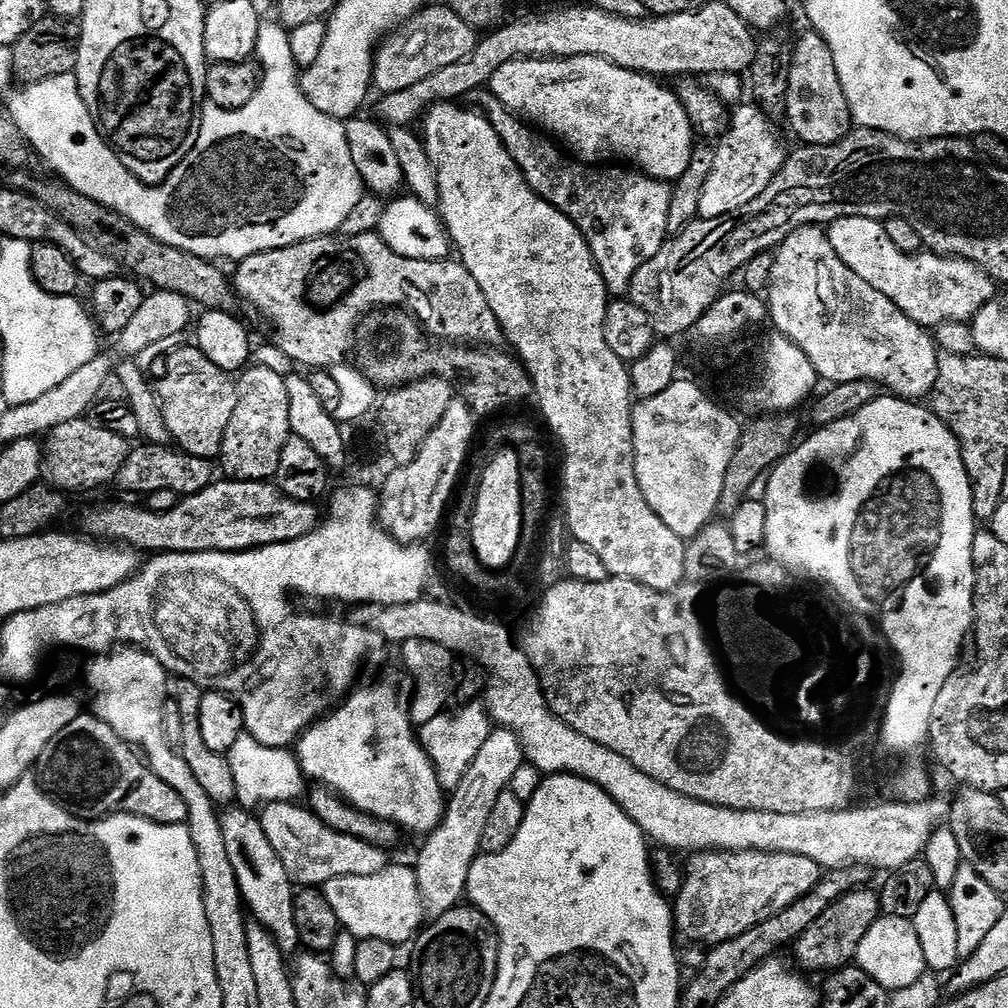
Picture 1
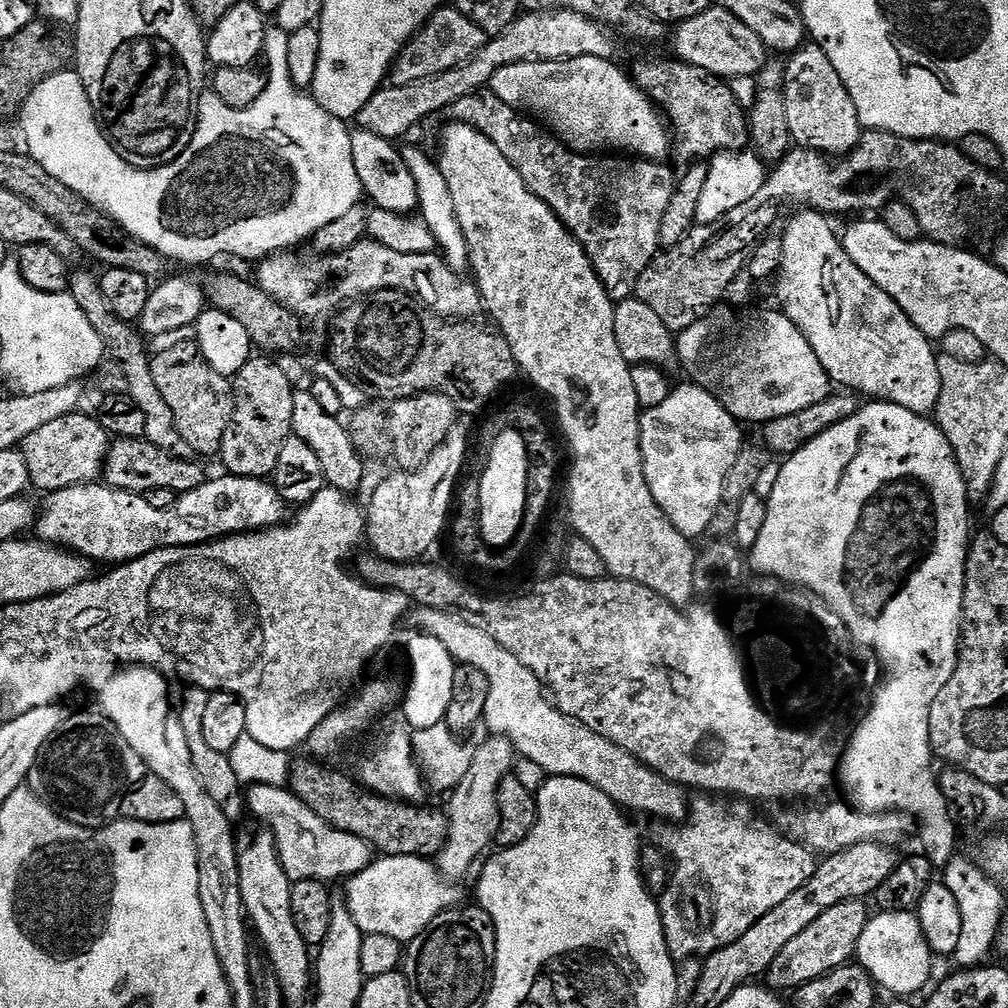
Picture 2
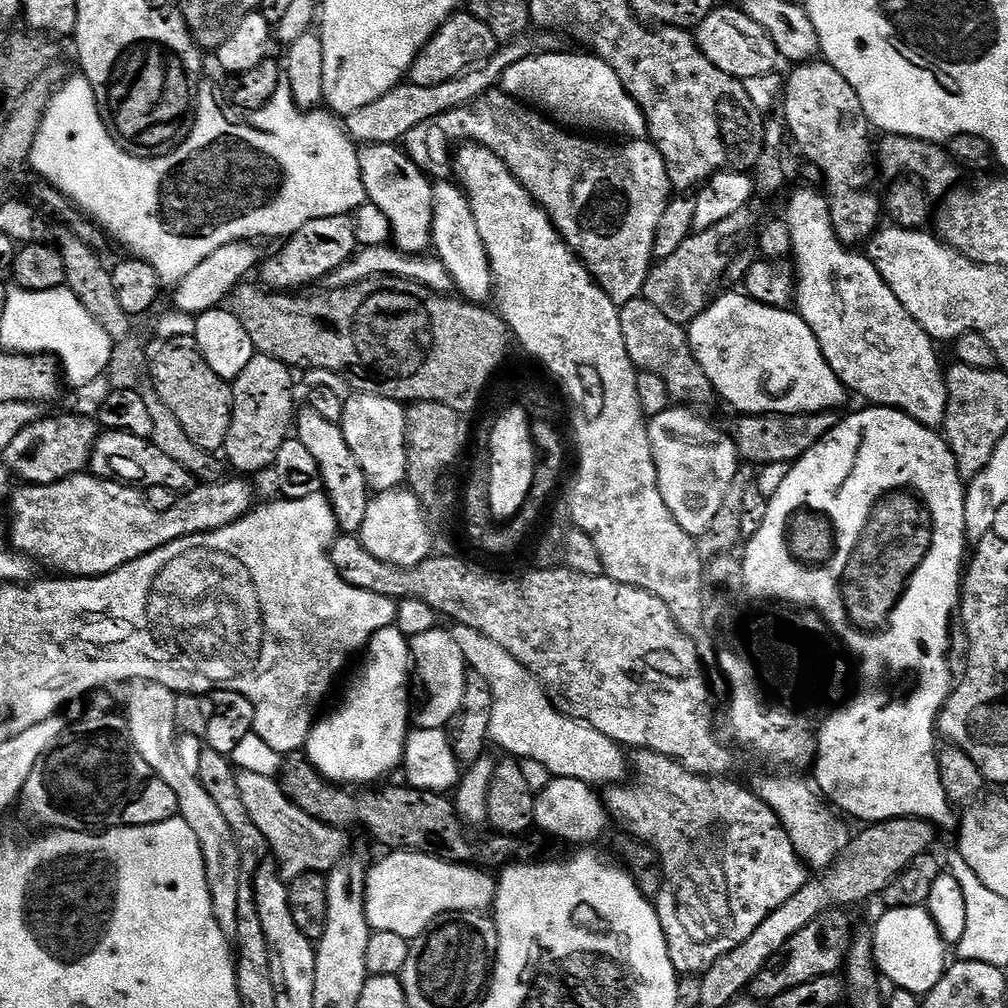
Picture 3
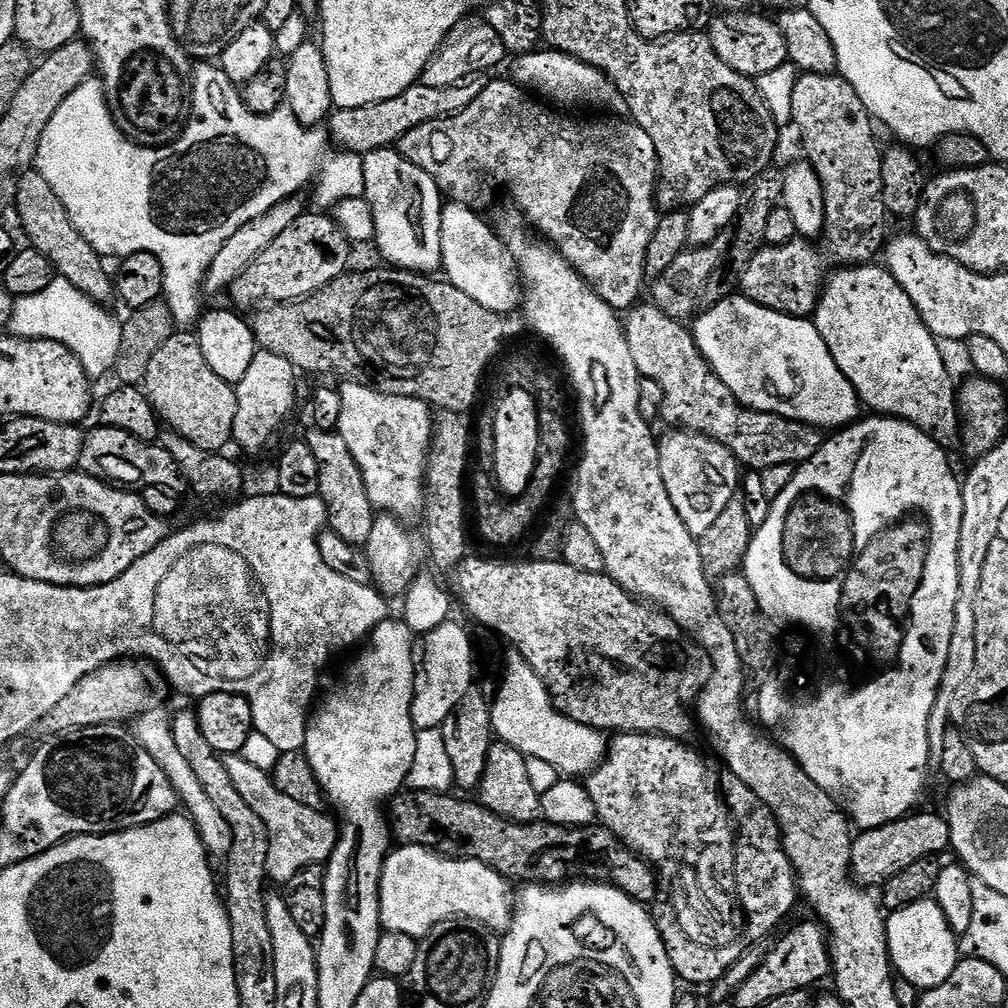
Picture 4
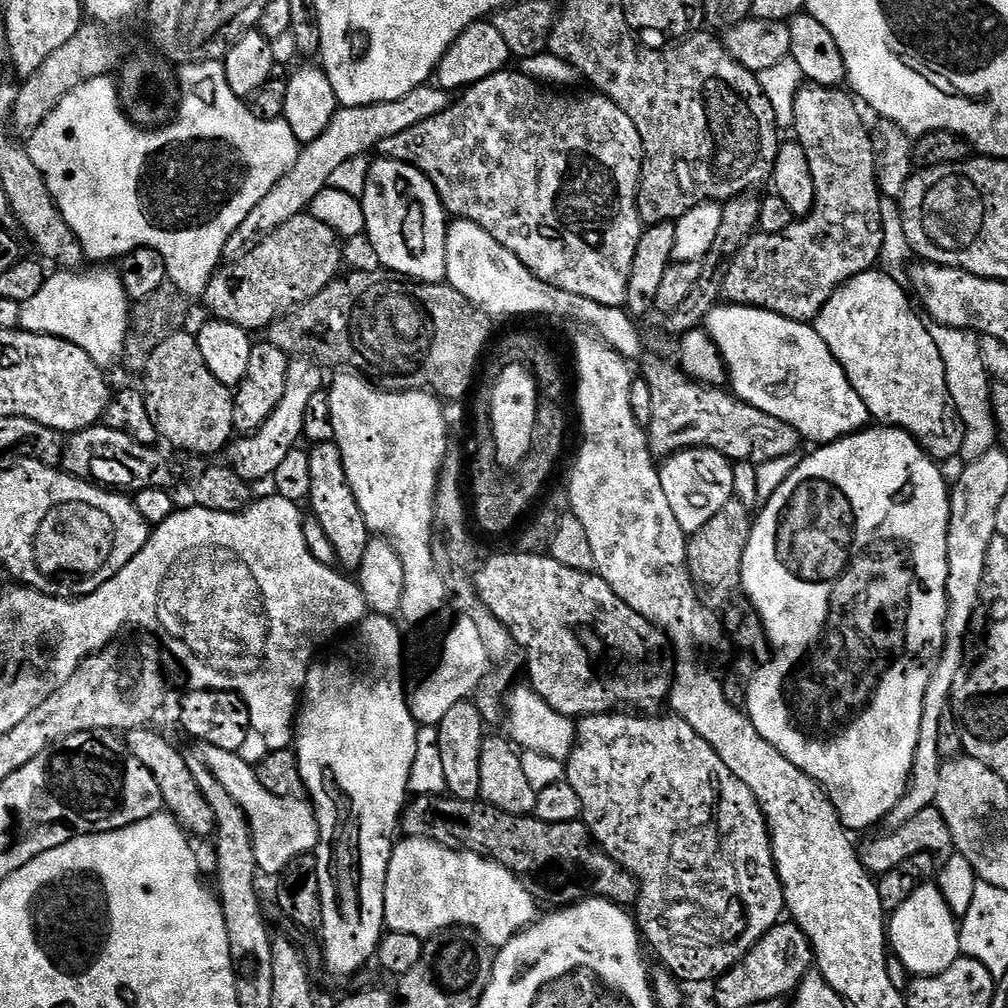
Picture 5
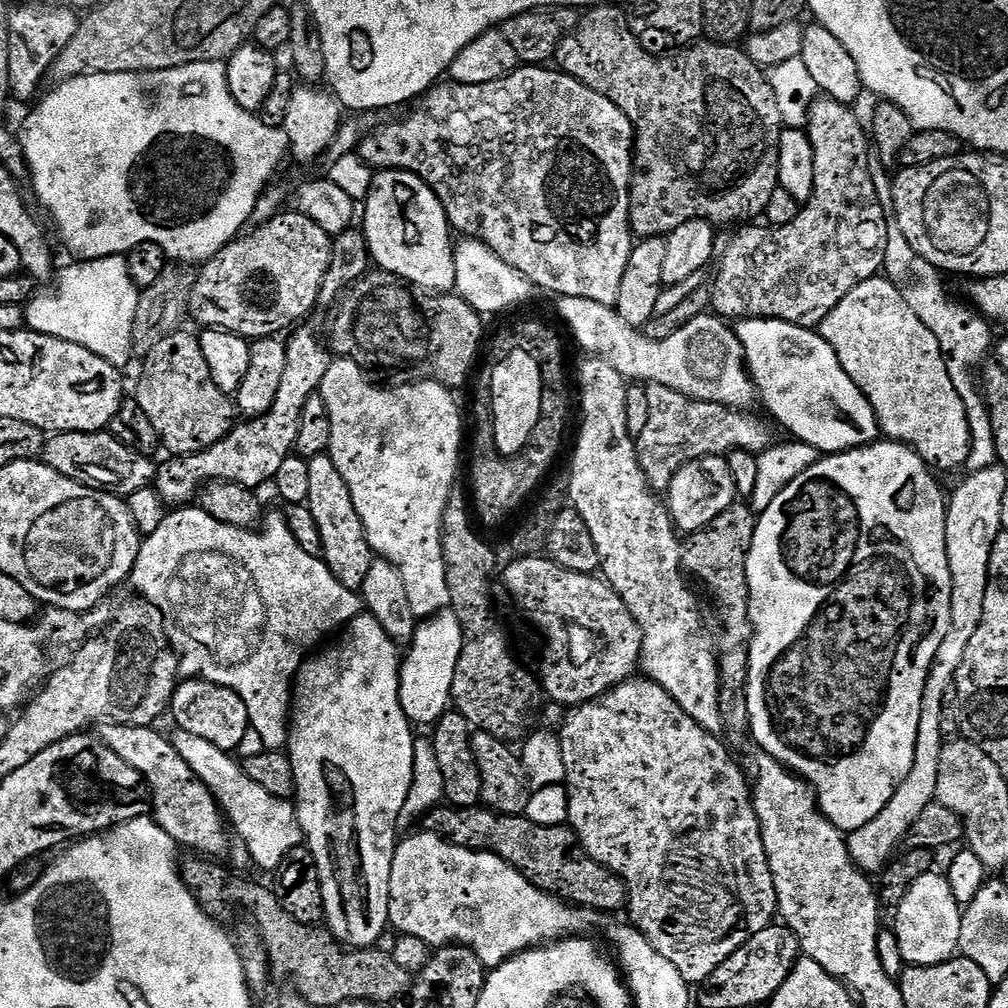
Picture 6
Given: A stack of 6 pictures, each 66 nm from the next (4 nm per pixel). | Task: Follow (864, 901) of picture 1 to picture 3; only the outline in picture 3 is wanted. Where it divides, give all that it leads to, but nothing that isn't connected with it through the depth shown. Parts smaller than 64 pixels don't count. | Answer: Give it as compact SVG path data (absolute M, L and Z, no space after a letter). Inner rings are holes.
M840 910L825 912L810 926L798 930L790 942L786 942L764 969L752 980L750 985L751 999L757 1002L771 1002L778 994L790 990L794 986L802 986L802 982L810 982L819 976L830 976L841 971L845 963L847 949L850 944L848 936L848 920Z

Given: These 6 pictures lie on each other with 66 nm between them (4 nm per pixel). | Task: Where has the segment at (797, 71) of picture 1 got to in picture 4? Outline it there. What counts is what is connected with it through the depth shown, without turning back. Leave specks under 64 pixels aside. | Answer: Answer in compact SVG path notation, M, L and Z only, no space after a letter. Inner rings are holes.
M806 72L795 77L795 84L792 90L792 119L795 126L800 127L800 140L804 143L803 155L806 157L812 169L818 174L818 178L822 182L822 194L824 195L824 228L822 231L822 241L824 240L824 248L837 260L840 266L859 266L867 264L873 259L872 255L879 253L885 247L886 235L884 236L884 220L886 221L886 213L884 203L882 202L882 148L876 145L876 136L872 133L874 121L868 115L866 106L862 102L862 98L858 98L858 94L854 90L854 86L850 86L850 82L839 74L814 74Z

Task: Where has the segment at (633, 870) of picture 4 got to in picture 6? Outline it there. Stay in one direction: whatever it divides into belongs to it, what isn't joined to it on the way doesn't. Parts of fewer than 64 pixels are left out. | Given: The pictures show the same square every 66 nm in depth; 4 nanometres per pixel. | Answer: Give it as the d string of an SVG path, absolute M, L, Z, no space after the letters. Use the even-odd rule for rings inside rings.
M437 806L423 817L422 824L427 831L443 836L452 844L501 856L534 886L569 903L590 908L598 914L627 909L628 891L624 880L590 858L588 849L580 844L576 832L568 824L539 824L523 814L511 816L487 806Z

